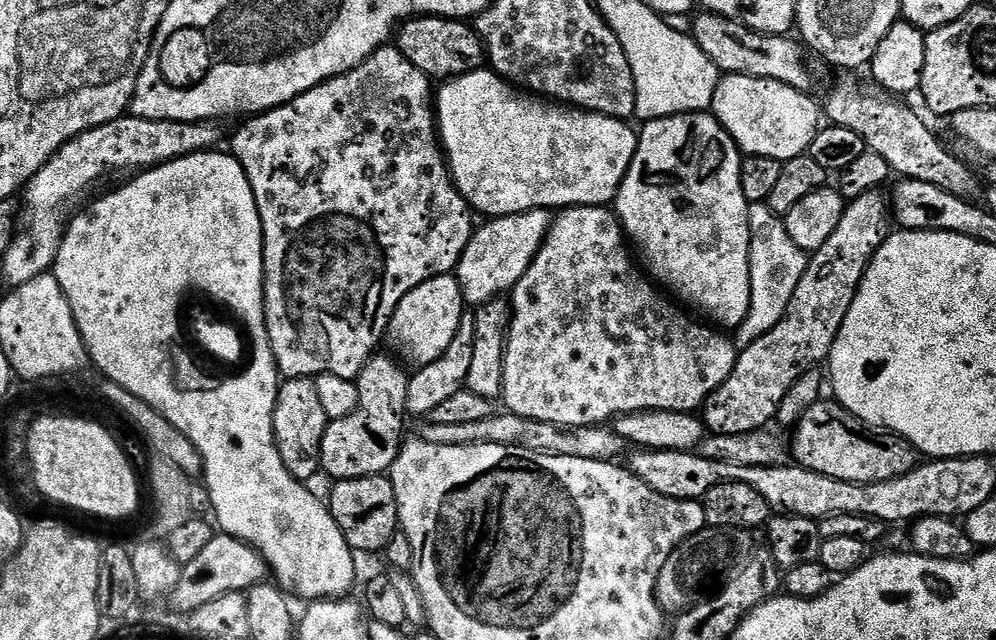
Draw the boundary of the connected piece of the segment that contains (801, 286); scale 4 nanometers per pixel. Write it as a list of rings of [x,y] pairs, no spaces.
[[[880,190],[862,194],[845,207],[842,222],[838,222],[838,230],[834,230],[834,234],[826,238],[826,242],[818,251],[811,253],[808,268],[802,274],[790,298],[784,317],[766,334],[762,334],[762,338],[743,345],[742,351],[736,357],[736,365],[730,378],[726,378],[726,382],[722,382],[718,390],[709,394],[702,409],[702,419],[705,429],[711,435],[746,434],[750,430],[768,428],[775,421],[776,411],[786,390],[790,390],[790,386],[796,384],[800,373],[815,369],[819,360],[820,363],[827,361],[838,330],[854,302],[856,291],[860,289],[868,263],[889,235],[888,220],[890,224],[890,204],[885,193]]]

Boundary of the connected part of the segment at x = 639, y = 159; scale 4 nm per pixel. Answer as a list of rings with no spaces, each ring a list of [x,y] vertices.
[[[711,111],[683,112],[677,116],[650,120],[639,129],[636,153],[632,159],[632,165],[626,174],[626,178],[620,183],[620,188],[616,191],[614,201],[616,219],[620,221],[620,227],[624,229],[627,239],[631,241],[634,248],[634,243],[636,243],[637,249],[635,248],[635,251],[638,253],[638,256],[638,251],[640,251],[640,256],[644,259],[645,265],[643,264],[643,267],[646,269],[647,275],[657,285],[667,289],[681,305],[687,306],[693,313],[701,312],[702,315],[709,316],[709,318],[704,318],[707,318],[713,325],[719,326],[724,330],[739,328],[742,321],[748,317],[748,311],[750,310],[750,262],[748,261],[750,258],[750,226],[748,225],[750,205],[746,194],[742,194],[742,178],[740,177],[741,159],[742,153],[737,148],[735,141],[732,140],[731,134],[716,120]]]

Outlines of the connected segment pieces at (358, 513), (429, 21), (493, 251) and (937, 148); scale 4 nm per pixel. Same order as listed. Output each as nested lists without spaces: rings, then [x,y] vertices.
[[[387,475],[363,476],[353,480],[338,480],[331,485],[332,500],[330,507],[332,517],[338,522],[346,542],[353,553],[380,552],[398,532],[400,515],[396,505],[396,495],[391,479]]]
[[[419,14],[403,21],[399,25],[398,31],[394,36],[395,47],[400,49],[400,53],[418,70],[422,70],[436,82],[447,82],[453,76],[464,76],[467,72],[479,72],[485,67],[486,53],[484,51],[484,41],[476,35],[475,27],[459,20],[449,20],[447,16],[421,16]]]
[[[545,209],[519,212],[513,216],[498,216],[484,222],[473,231],[470,242],[456,264],[455,277],[461,286],[461,293],[469,305],[479,306],[511,293],[516,283],[532,265],[532,259],[544,245],[553,217]]]
[[[836,84],[828,92],[828,101],[823,102],[822,112],[825,117],[828,115],[829,125],[854,130],[854,134],[862,138],[865,149],[886,158],[897,177],[930,182],[930,186],[938,186],[938,190],[946,190],[946,194],[975,201],[980,192],[980,180],[971,168],[944,149],[943,142],[928,129],[927,122],[910,105],[879,95],[863,92],[856,84]]]

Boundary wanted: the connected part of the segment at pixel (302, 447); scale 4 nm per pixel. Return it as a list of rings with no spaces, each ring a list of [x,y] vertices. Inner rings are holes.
[[[288,378],[281,383],[276,409],[272,411],[272,429],[282,454],[282,462],[295,480],[311,481],[311,476],[321,471],[320,447],[329,423],[326,410],[322,410],[322,402],[318,402],[318,390],[311,379]]]

